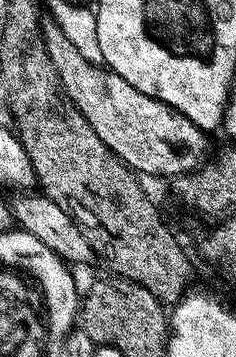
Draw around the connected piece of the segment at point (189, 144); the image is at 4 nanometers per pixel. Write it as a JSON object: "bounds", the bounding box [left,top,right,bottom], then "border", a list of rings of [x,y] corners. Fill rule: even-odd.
{"bounds":[44,23,209,177],"border":[[[44,23],[44,40],[50,61],[54,61],[70,101],[80,110],[82,117],[86,117],[90,129],[94,129],[103,143],[133,171],[142,175],[179,177],[191,174],[203,164],[209,136],[194,125],[194,121],[156,96],[134,89],[134,85],[116,71],[109,71],[107,66],[91,63],[82,57],[58,23]]]}

